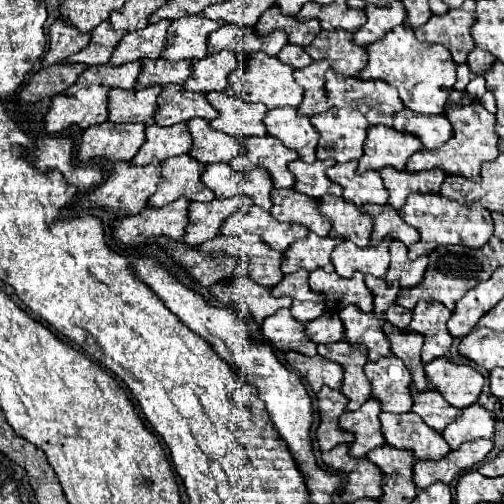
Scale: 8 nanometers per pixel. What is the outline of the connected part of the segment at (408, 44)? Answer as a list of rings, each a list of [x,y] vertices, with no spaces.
[[[398,26],[390,30],[384,36],[384,40],[370,44],[366,50],[370,60],[366,68],[358,74],[358,78],[364,80],[376,78],[394,84],[400,92],[402,102],[414,112],[422,112],[422,114],[444,112],[444,104],[456,82],[456,62],[452,60],[448,48],[420,42],[416,40],[414,30],[410,26]]]

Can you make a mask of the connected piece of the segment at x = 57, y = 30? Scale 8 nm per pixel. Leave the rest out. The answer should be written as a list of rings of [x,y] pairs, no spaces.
[[[60,18],[50,26],[48,38],[50,38],[50,44],[48,44],[48,52],[42,60],[44,66],[62,62],[68,56],[80,52],[82,48],[86,48],[90,44],[88,32],[80,32],[74,26],[70,26],[66,20],[60,20]]]

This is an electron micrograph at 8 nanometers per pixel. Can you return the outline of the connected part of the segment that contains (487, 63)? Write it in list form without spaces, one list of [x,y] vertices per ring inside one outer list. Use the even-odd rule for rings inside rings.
[[[474,48],[470,54],[468,54],[468,66],[472,68],[474,74],[484,74],[486,70],[490,70],[490,66],[494,64],[494,56],[488,54],[486,50],[482,48]]]

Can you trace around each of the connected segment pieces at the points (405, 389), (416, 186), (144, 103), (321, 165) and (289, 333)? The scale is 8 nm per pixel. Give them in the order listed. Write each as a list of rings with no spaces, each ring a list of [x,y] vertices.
[[[386,356],[378,362],[368,362],[364,372],[372,384],[372,396],[382,402],[384,412],[402,414],[412,410],[412,376],[398,356]]]
[[[382,168],[380,176],[390,192],[390,206],[402,208],[408,194],[412,192],[438,192],[446,174],[440,168],[426,170],[426,172],[408,172],[408,170],[396,170],[396,168]]]
[[[150,86],[144,90],[124,90],[112,88],[108,94],[108,120],[112,122],[144,122],[146,126],[154,124],[156,98],[162,86]]]
[[[302,160],[290,162],[290,172],[296,176],[294,188],[312,198],[322,198],[324,194],[342,196],[340,184],[334,184],[326,176],[326,170],[334,164],[336,164],[336,160],[316,160],[314,164],[306,164]]]
[[[282,308],[274,316],[268,316],[262,322],[262,328],[264,338],[278,350],[296,350],[306,356],[316,354],[316,344],[308,338],[306,326],[290,314],[290,308]]]

